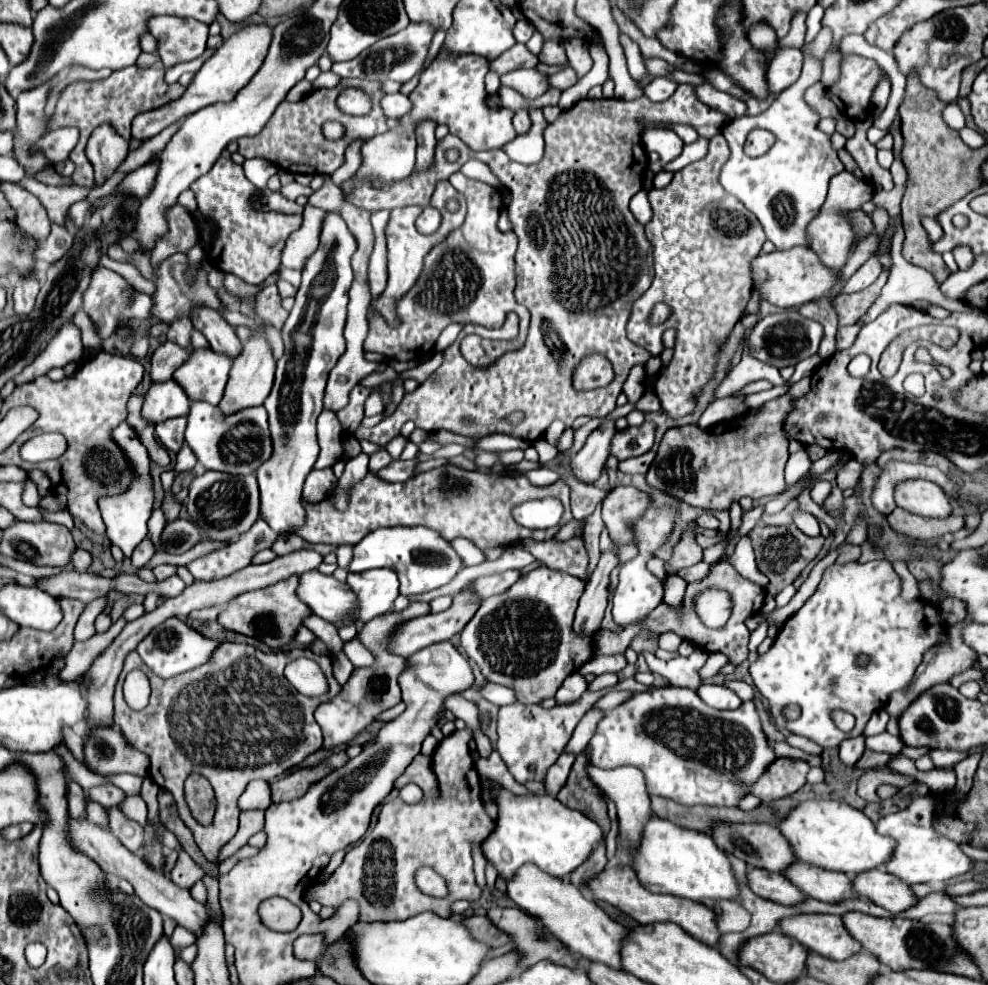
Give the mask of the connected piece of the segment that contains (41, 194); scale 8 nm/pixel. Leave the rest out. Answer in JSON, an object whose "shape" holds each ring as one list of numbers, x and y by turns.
{"shape":[[24,177,22,181,18,181,18,185,22,185,22,189,34,193,42,205,48,209,48,215,52,221,64,225,64,213,68,211,68,207,80,199,84,199,88,195,90,189,76,189,76,187,48,187,44,183,38,183,32,177]]}

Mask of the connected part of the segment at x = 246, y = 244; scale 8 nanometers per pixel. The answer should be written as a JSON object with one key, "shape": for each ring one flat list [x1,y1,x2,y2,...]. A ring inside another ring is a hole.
{"shape":[[220,157,206,175,196,179,190,189,196,195,198,207,218,225,218,235,210,249,210,261,214,267,224,273,238,275,250,285,260,285,266,277,278,271,284,243,294,227,302,225,302,215,264,213,252,207,252,195,256,191,254,185,244,177,240,165,224,157]]}

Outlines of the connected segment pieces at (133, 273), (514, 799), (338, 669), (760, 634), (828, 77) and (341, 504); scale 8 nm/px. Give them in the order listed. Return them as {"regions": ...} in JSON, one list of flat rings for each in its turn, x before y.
{"regions":[[[107,254,101,257,100,264,120,274,137,291,149,296,153,295,154,283,145,279,134,265,114,261]],[[480,775,480,779,482,783,490,783,490,791,496,795,498,805,494,831,482,843,482,851,488,861,494,863,502,879,510,879,524,863,534,863,554,877,564,877,582,865,588,859,592,847,602,839,602,829,594,821,590,821,580,811,568,809,552,795,514,795,484,775]],[[340,651,340,653,334,653,334,679,344,685,350,677,350,673,354,671,354,665,348,661,348,657]],[[762,615,761,621,758,627,751,632,748,649,750,652,756,652,757,646,762,643,762,641,767,637,768,625,767,625,767,615]],[[828,51,824,55,824,71,822,71,822,85,828,89,828,85,834,85,834,81,838,81,840,77,840,63,842,63,842,55,838,51]],[[360,453,352,459,346,461,346,469,344,475,338,479,338,495,336,495,336,507,338,509,346,509,346,491,360,479,364,479,364,475,368,473,368,455]]]}

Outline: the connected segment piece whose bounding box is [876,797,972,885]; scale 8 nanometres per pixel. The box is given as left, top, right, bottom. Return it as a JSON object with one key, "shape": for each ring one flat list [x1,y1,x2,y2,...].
{"shape":[[924,797,924,799,912,801,904,811,880,817,876,823,876,831,880,835,888,835,896,841,894,857,886,861,884,871,902,881,908,881,910,885,912,883,944,885,952,877,972,871,972,861,960,851,960,845,952,839,946,839,934,833,930,813,934,813,934,797]]}

